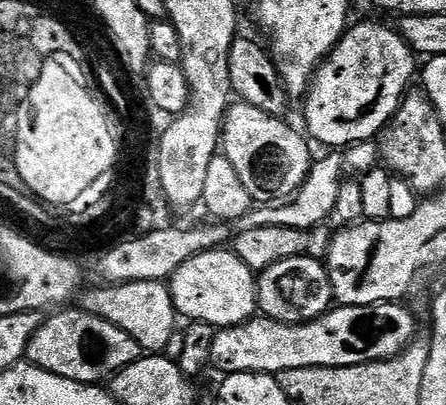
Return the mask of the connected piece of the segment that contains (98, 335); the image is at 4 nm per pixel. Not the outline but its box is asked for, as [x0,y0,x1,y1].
[25,307,143,386]

